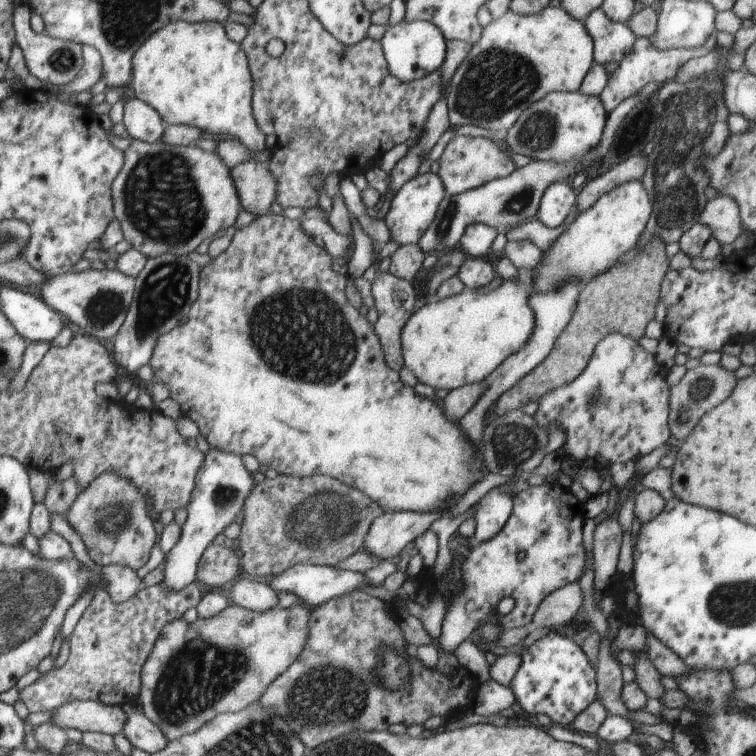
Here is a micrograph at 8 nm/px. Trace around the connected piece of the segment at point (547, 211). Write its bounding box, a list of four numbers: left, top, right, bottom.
[536,182,576,228]

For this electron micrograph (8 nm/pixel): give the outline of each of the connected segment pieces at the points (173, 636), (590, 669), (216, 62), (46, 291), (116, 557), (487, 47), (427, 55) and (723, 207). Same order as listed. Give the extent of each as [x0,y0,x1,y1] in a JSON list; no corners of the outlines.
[[138,601,311,742],[508,633,598,728],[131,21,268,151],[41,270,135,339],[65,471,156,570],[445,6,594,135],[381,20,447,81],[699,195,745,245]]

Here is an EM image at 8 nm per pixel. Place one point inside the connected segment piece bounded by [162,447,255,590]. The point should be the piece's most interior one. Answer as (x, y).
(222, 484)

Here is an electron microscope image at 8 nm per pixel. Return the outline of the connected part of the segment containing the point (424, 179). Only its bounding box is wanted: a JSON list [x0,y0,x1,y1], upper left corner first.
[384,172,445,246]

